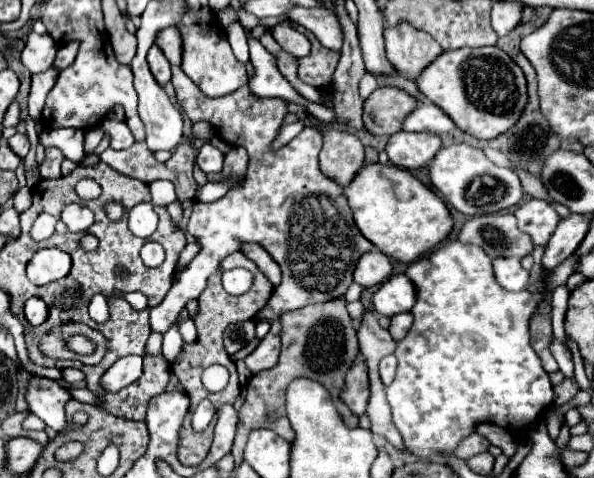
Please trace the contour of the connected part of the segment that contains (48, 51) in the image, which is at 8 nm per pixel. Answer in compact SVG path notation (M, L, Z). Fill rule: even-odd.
M31 31L25 41L25 49L21 51L21 63L31 73L43 73L53 65L55 53L57 53L57 43L49 35L37 35Z

